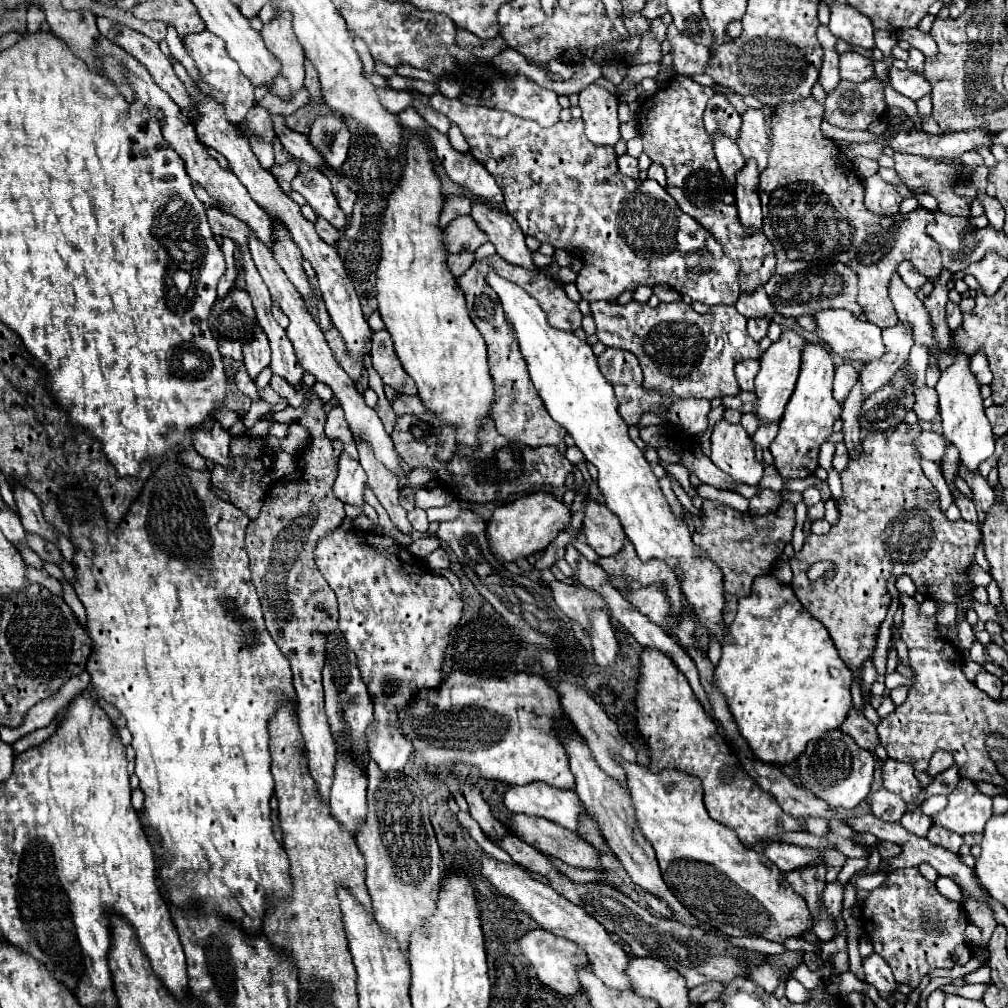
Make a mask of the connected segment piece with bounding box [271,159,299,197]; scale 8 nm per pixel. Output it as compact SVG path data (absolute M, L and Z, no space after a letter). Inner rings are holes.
M287 161L287 163L283 163L283 165L273 165L271 167L271 173L275 175L275 179L277 179L277 183L279 183L279 187L281 187L281 191L289 197L291 195L291 181L293 181L293 177L299 173L299 169L297 169L297 165L299 165L299 161Z

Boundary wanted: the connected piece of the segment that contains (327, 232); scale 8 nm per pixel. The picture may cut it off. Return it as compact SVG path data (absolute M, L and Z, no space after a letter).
M321 217L315 221L315 229L317 229L319 237L321 237L325 243L329 243L329 245L337 245L337 243L341 241L341 231L337 231L331 223L327 223L327 221L321 219Z

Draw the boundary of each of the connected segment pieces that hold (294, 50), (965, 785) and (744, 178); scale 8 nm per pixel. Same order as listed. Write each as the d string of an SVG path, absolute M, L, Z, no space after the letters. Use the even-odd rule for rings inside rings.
M283 11L281 15L265 23L261 29L265 47L281 63L281 73L279 77L275 77L271 91L277 93L283 101L293 99L293 95L303 87L303 77L305 77L305 67L303 67L305 55L303 55L303 47L299 45L293 33L291 19L293 15L289 15L289 11Z
M961 779L957 789L947 795L949 805L933 817L935 825L941 825L953 833L983 833L987 819L991 817L993 799L977 791L969 779Z
M747 159L735 179L735 197L739 207L739 219L747 227L761 229L761 203L759 203L759 169L755 159Z

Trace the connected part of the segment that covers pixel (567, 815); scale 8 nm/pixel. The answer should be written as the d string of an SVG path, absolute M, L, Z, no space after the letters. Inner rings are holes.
M529 783L523 787L511 785L505 793L505 807L513 813L543 817L569 831L577 831L579 817L585 813L575 791L555 789L545 783Z

